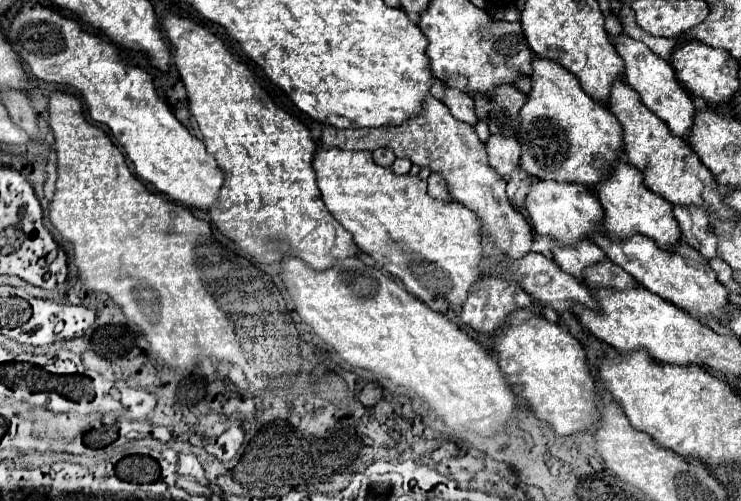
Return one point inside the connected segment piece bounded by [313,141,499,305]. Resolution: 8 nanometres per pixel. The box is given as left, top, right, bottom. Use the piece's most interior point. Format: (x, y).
(434, 246)

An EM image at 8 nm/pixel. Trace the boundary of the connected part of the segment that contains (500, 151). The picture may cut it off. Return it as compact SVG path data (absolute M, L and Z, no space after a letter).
M489 135L485 147L489 155L489 165L499 175L503 175L503 179L509 179L511 171L519 165L519 155L521 155L519 141L505 135Z

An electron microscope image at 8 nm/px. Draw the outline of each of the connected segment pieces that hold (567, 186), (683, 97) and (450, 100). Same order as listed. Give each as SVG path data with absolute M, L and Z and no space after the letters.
M533 179L527 199L525 199L525 209L531 217L533 229L539 235L549 235L557 239L559 245L573 245L579 239L585 239L593 229L601 227L599 223L603 221L603 209L599 199L595 197L593 191L585 185L577 183L559 183L559 181L545 181L545 179Z
M625 33L611 37L611 41L613 41L617 53L621 55L621 59L625 61L625 83L641 95L641 101L645 107L649 107L659 119L663 119L669 125L673 135L685 137L693 125L695 107L693 107L691 95L677 81L671 63L661 59L659 55L649 51L641 41L635 41Z
M445 85L443 103L449 107L451 115L457 117L459 121L465 121L465 123L469 123L469 125L475 125L475 123L477 123L473 99L471 99L469 95L465 95L463 91L457 91L455 87L447 87L447 85Z

